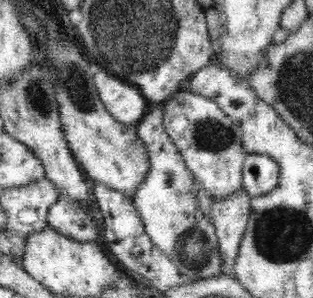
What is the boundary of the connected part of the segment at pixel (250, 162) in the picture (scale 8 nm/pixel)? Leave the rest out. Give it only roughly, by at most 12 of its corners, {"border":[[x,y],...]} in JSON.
{"border":[[247,153],[242,182],[251,198],[279,185],[269,156]]}

